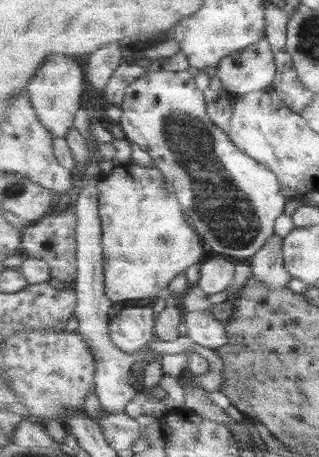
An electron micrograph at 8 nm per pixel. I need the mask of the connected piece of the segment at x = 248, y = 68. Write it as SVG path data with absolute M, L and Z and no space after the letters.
M266 38L238 54L226 56L216 68L223 88L235 98L272 89L277 70L271 43Z

